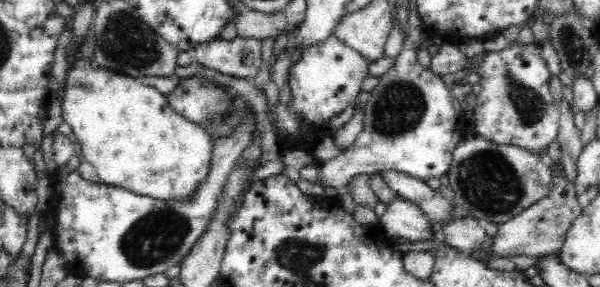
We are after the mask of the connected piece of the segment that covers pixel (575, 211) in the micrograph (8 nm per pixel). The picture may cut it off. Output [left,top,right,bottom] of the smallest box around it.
[470,180,582,265]

